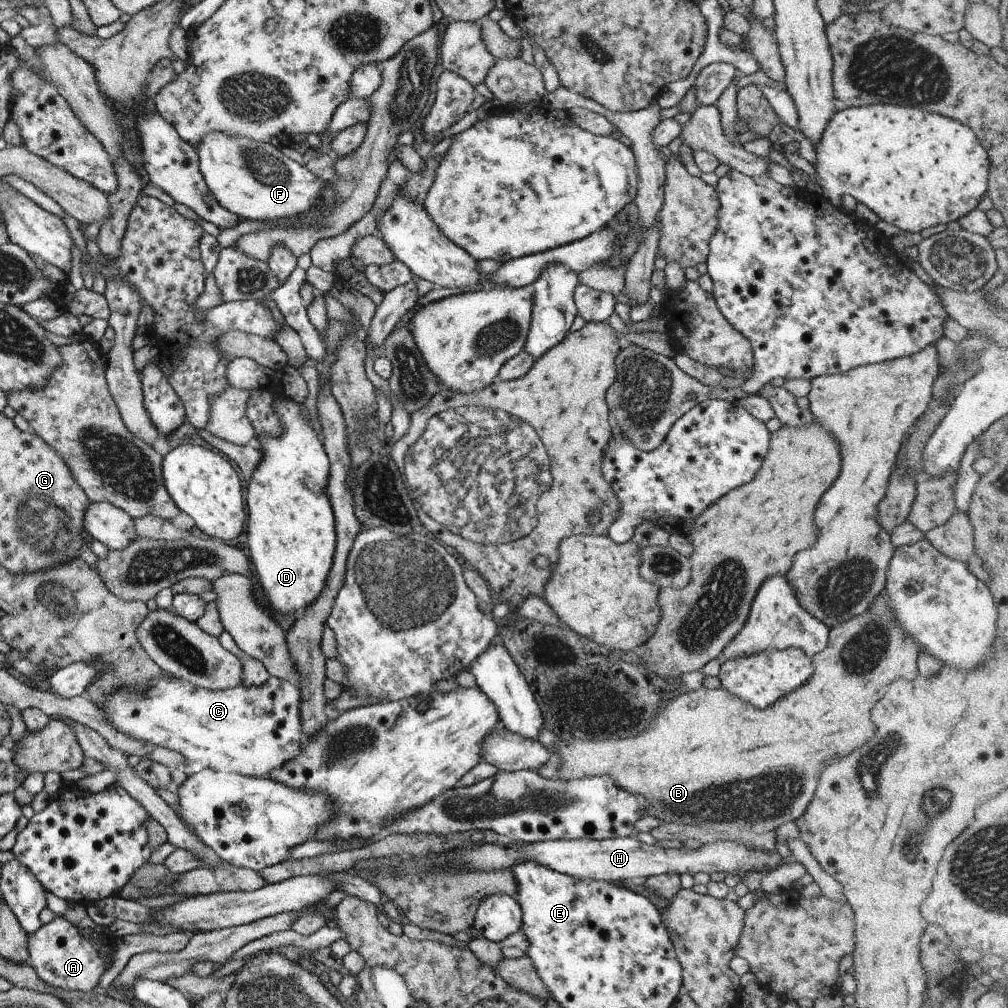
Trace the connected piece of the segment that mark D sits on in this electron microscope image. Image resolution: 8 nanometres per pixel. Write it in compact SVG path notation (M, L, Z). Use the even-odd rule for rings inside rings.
M284 394L278 395L274 400L274 412L278 414L284 426L284 434L278 438L268 434L255 436L254 444L260 449L262 460L258 460L258 466L254 468L254 472L250 474L252 478L248 480L248 522L245 531L248 536L249 558L262 584L262 590L274 612L282 612L286 616L295 614L300 608L304 610L304 606L310 606L320 596L320 590L324 590L324 580L328 578L328 572L332 568L337 536L332 504L323 487L330 474L330 462L324 445L311 424L302 418L301 404ZM304 480L312 480L321 488L314 492Z

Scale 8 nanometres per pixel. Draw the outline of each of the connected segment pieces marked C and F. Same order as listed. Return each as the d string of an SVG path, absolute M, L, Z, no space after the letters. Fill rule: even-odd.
M170 674L160 676L150 690L140 692L122 687L103 699L100 708L104 719L117 732L132 739L150 742L155 747L162 746L180 752L188 762L200 762L205 768L219 773L236 773L251 777L270 779L270 772L280 770L286 762L302 752L302 726L300 718L300 688L297 682L270 676L263 686L242 686L226 690L206 690L194 686L184 679Z
M220 132L206 134L198 148L199 169L220 206L241 220L301 219L320 202L327 182L318 178L304 165L286 157L270 143L256 142Z

